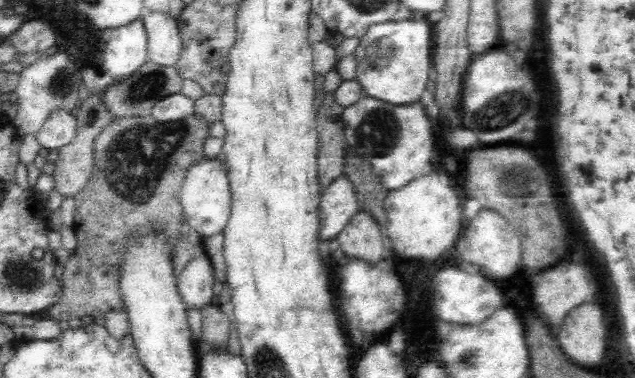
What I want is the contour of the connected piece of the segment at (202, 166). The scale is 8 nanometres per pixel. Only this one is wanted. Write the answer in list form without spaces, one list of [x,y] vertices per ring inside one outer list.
[[[205,157],[194,163],[187,170],[179,199],[185,221],[191,231],[197,233],[200,238],[206,239],[223,233],[231,213],[232,192],[226,166],[221,163],[221,159]]]

